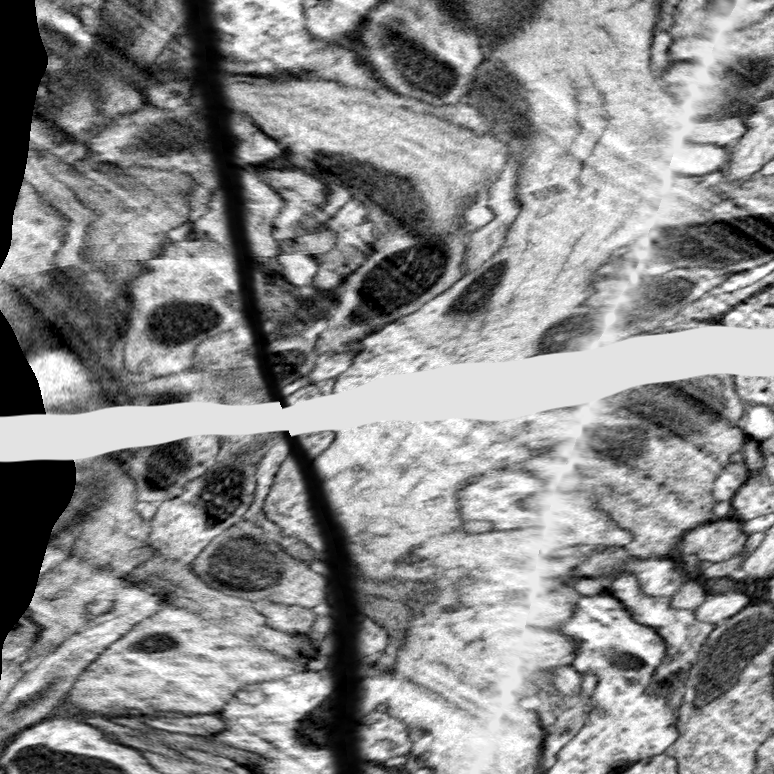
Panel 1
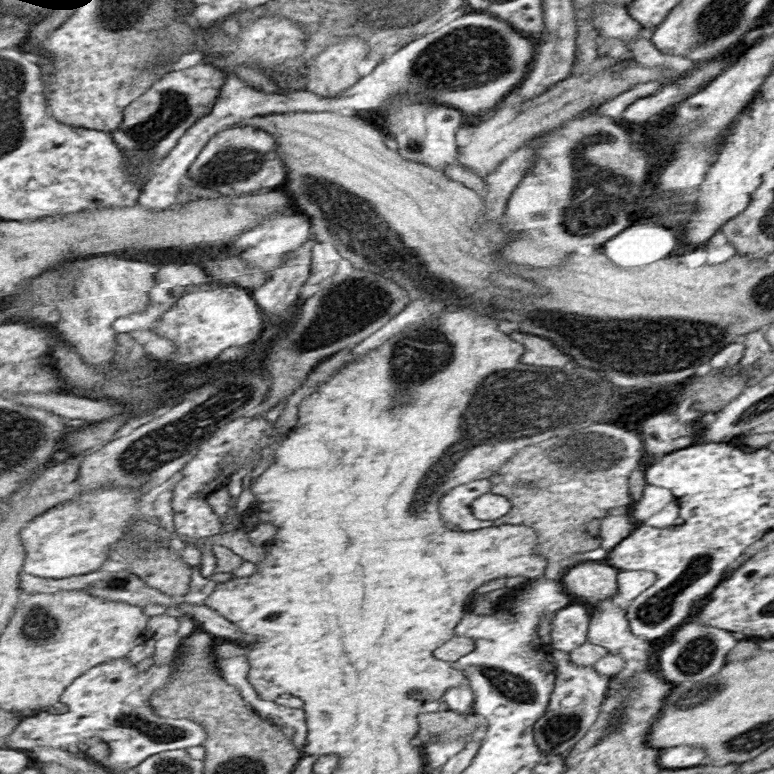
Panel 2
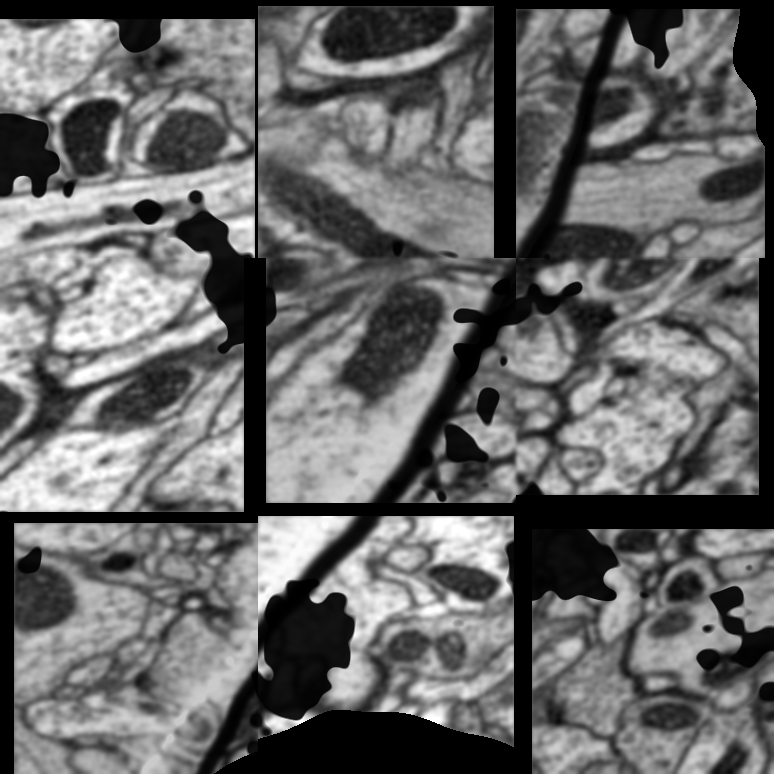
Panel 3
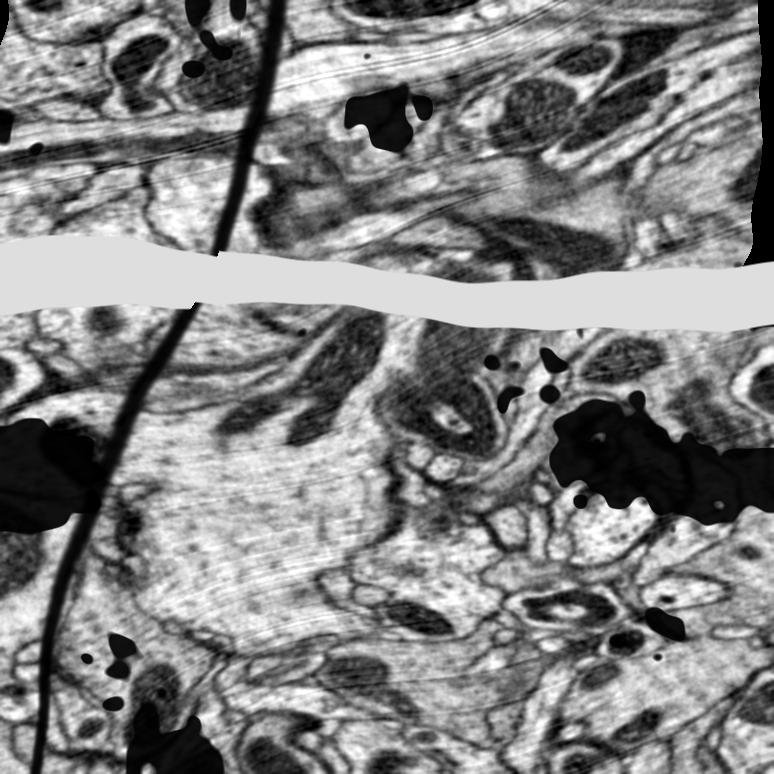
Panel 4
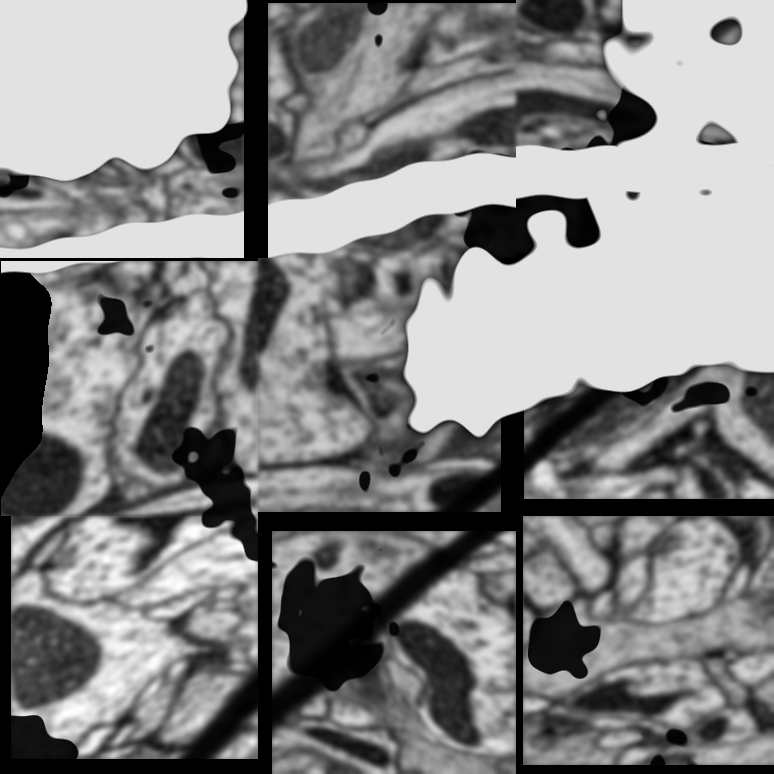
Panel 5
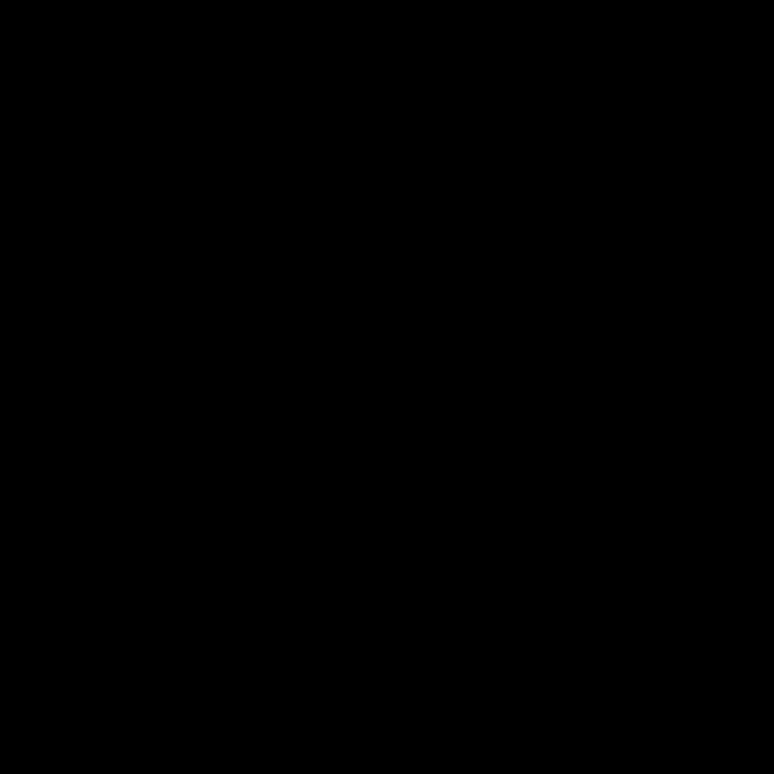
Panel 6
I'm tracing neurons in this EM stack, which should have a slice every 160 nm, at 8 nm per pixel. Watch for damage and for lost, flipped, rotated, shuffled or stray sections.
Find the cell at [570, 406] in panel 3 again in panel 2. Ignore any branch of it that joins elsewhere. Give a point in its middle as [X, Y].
[654, 498]

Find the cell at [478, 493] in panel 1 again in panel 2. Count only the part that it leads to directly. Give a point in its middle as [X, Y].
[456, 506]

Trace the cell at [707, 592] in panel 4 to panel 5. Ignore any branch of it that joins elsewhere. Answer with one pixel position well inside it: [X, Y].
[750, 669]

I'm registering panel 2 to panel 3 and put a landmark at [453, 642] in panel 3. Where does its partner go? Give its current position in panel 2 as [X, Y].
[477, 736]

